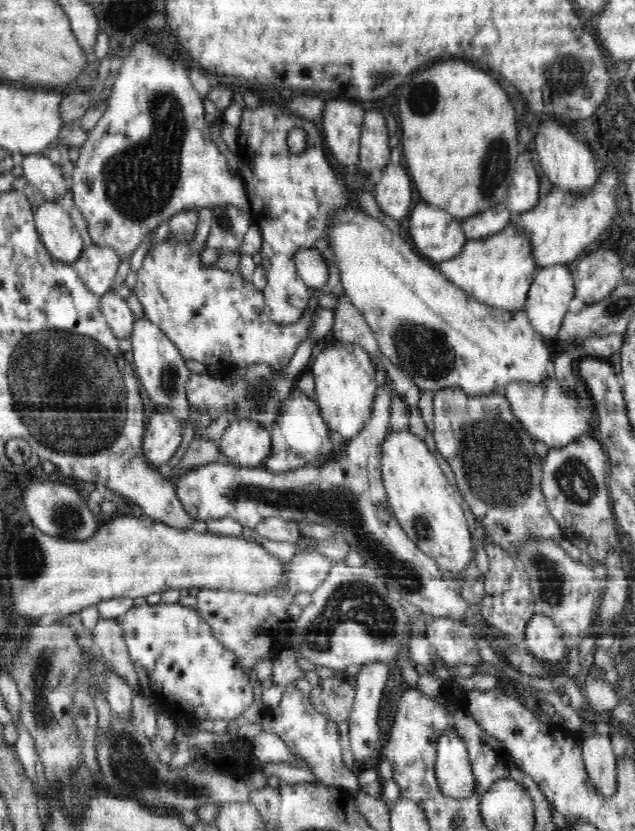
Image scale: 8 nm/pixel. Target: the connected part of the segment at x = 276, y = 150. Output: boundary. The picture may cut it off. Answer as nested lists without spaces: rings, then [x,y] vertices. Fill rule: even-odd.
[[[281,96],[283,103],[268,101],[261,103],[256,108],[245,107],[242,111],[242,120],[237,127],[238,140],[236,154],[239,160],[238,176],[245,181],[246,188],[249,193],[250,216],[251,221],[259,226],[262,235],[262,246],[259,250],[261,255],[261,264],[267,270],[267,285],[263,288],[263,310],[267,318],[272,323],[287,325],[298,322],[306,304],[312,296],[322,296],[322,294],[335,294],[342,296],[342,288],[338,288],[338,272],[328,272],[328,282],[322,288],[308,287],[298,274],[294,266],[294,258],[296,252],[303,248],[316,248],[322,254],[322,257],[330,260],[330,248],[326,248],[326,242],[322,242],[322,224],[326,224],[326,212],[330,212],[330,208],[334,208],[334,204],[350,204],[350,194],[348,186],[344,184],[342,176],[338,176],[334,168],[328,161],[326,150],[324,150],[323,135],[321,130],[316,127],[314,121],[308,121],[296,113],[290,111],[288,107],[288,97]],[[300,127],[306,131],[308,137],[308,146],[304,152],[300,154],[292,154],[292,150],[288,147],[288,136],[290,129]]]

